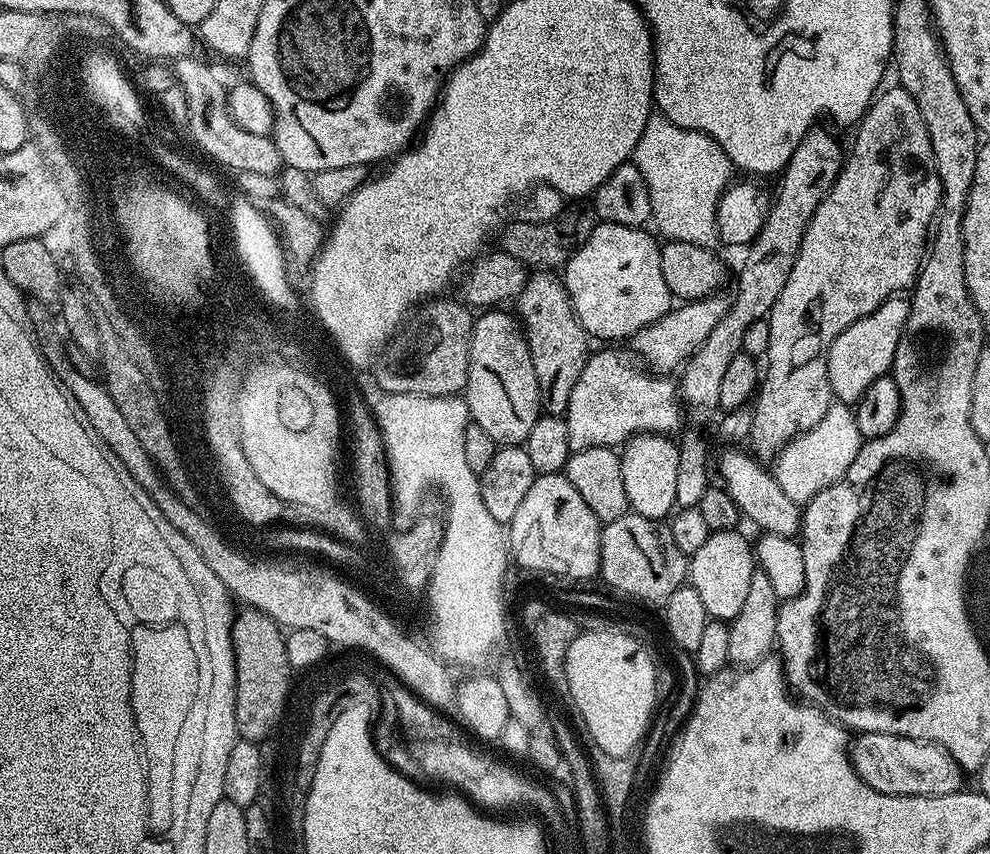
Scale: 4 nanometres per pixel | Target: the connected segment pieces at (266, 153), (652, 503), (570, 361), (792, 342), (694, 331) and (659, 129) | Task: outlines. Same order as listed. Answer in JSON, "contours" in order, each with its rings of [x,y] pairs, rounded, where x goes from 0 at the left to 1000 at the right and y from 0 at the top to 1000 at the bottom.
{"contours":[[[[195,63],[185,66],[184,69],[177,71],[176,94],[182,100],[182,104],[188,110],[188,122],[190,124],[190,144],[188,153],[198,163],[198,169],[210,183],[215,183],[222,192],[227,192],[230,197],[236,197],[237,203],[254,201],[269,204],[278,207],[285,196],[283,177],[275,164],[274,159],[265,157],[253,157],[251,152],[244,152],[236,143],[236,138],[230,128],[230,103],[222,95],[222,89],[206,70],[201,70],[201,64]]],[[[649,506],[629,521],[625,530],[628,566],[632,568],[632,583],[637,598],[658,609],[670,610],[683,595],[681,563],[685,556],[686,535],[684,516],[665,506]]],[[[541,316],[534,322],[530,337],[519,351],[519,365],[527,376],[533,398],[539,443],[543,443],[545,477],[555,487],[569,487],[576,475],[576,460],[588,438],[596,416],[596,395],[578,362],[569,327],[558,316]]],[[[911,102],[895,103],[882,116],[869,139],[861,178],[859,173],[846,208],[822,246],[806,302],[802,302],[802,316],[798,316],[786,354],[782,354],[774,371],[778,382],[776,432],[771,432],[759,474],[761,499],[754,514],[757,521],[760,519],[759,533],[769,541],[783,540],[800,514],[817,506],[841,473],[834,413],[842,396],[846,396],[855,382],[867,377],[867,372],[875,372],[875,368],[887,363],[891,354],[916,343],[933,308],[939,273],[949,247],[949,210],[943,194],[943,176],[923,115]]],[[[728,340],[707,351],[696,351],[680,359],[678,365],[665,372],[665,377],[644,386],[636,395],[636,404],[638,403],[639,407],[637,411],[645,418],[649,430],[660,437],[679,438],[679,434],[682,437],[699,413],[707,409],[709,400],[717,396],[717,386],[721,386],[721,382],[725,382],[725,377],[729,377],[729,372],[733,372],[733,368],[739,362],[740,348],[733,343],[734,341]]],[[[663,133],[653,143],[648,162],[637,186],[648,199],[657,222],[659,258],[667,266],[672,282],[697,283],[701,288],[719,290],[724,285],[723,242],[727,228],[736,219],[741,198],[737,185],[712,155],[702,155]]]]}

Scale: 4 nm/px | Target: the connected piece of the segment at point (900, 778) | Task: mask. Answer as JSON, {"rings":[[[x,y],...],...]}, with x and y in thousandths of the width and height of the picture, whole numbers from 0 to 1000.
{"rings":[[[890,857],[868,858],[858,875],[858,890],[877,920],[900,932],[925,932],[935,936],[963,933],[973,922],[973,900],[951,871]]]}

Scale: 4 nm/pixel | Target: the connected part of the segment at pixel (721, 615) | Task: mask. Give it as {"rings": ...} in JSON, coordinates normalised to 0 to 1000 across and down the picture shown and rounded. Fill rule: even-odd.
{"rings":[[[747,621],[738,623],[716,623],[709,641],[701,644],[695,662],[697,687],[705,691],[705,700],[709,700],[709,710],[713,710],[716,722],[721,726],[738,728],[749,714],[758,677],[766,669],[761,638],[756,637]]]}

